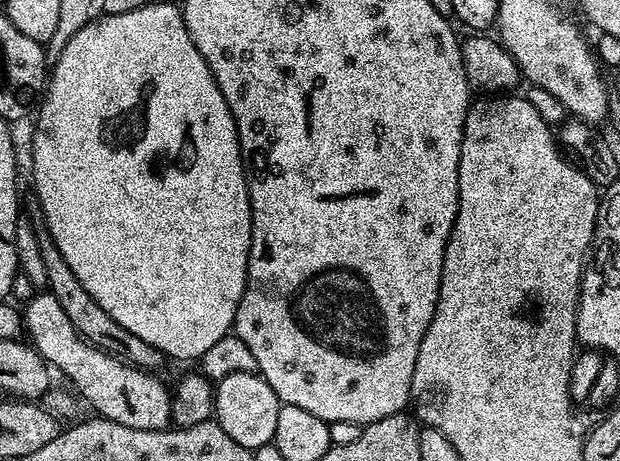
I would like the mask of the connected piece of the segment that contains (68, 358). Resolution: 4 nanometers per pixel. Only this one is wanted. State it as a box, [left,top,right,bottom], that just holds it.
[22,291,172,430]

